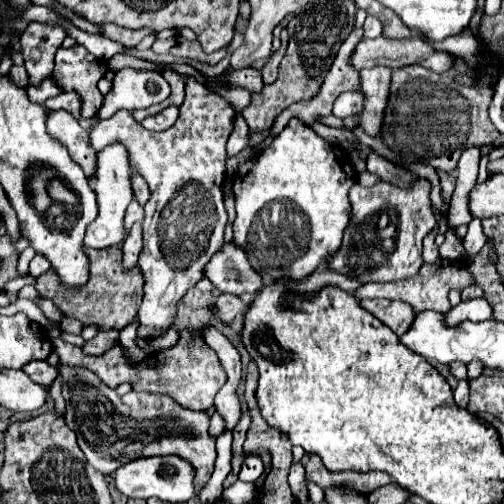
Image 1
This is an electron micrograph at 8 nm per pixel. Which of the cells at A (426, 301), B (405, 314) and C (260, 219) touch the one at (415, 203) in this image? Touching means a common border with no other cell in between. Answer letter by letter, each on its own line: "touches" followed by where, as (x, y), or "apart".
A: touches (394, 280)
B: apart
C: touches (348, 224)

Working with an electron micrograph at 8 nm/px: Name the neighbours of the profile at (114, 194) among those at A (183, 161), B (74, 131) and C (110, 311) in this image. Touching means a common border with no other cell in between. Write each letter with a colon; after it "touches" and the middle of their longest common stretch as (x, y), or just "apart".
A: touches (125, 150)
B: touches (96, 162)
C: touches (100, 248)

